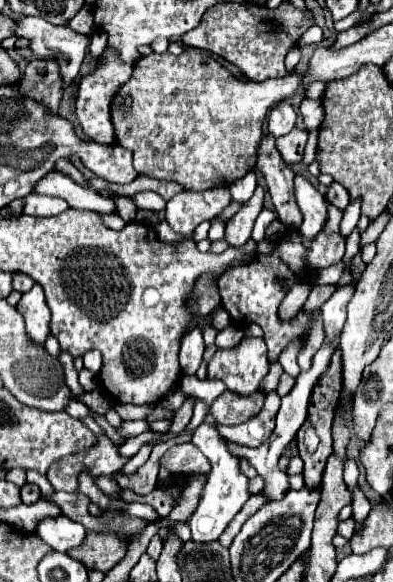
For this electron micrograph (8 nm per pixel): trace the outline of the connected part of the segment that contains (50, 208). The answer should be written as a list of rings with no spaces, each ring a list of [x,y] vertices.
[[[27,195],[25,197],[25,209],[23,213],[29,215],[57,215],[69,209],[69,203],[59,197],[47,197],[47,195]]]

